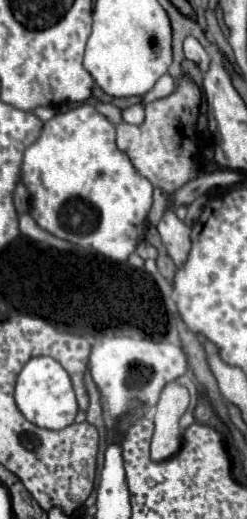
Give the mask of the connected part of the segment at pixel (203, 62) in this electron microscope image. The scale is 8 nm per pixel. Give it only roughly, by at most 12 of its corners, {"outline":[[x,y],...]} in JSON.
{"outline":[[195,37],[183,41],[185,59],[209,69],[209,55]]}

